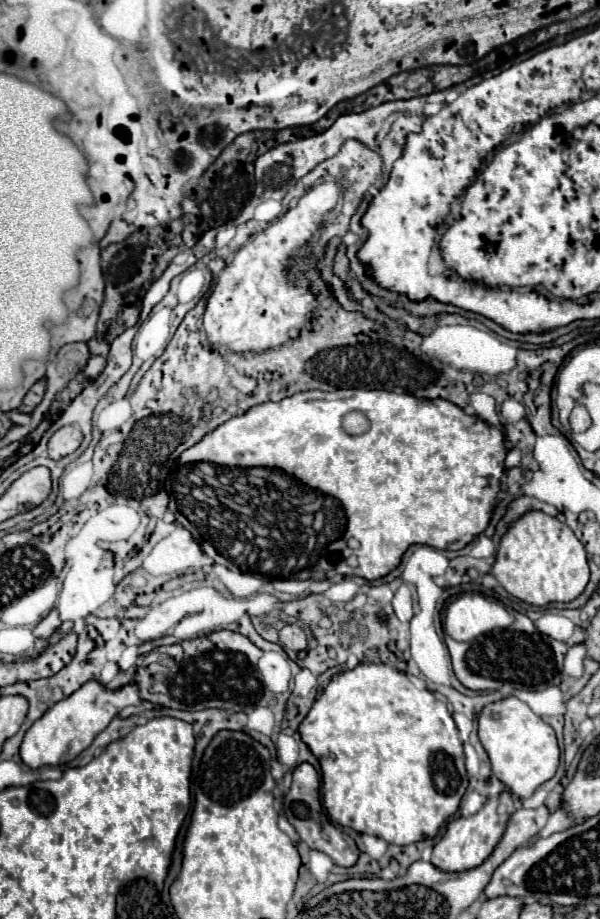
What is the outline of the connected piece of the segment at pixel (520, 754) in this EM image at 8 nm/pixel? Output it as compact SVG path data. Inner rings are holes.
M516 696L490 702L480 710L478 738L490 756L494 776L516 798L530 798L532 792L540 784L550 780L558 768L560 750L558 750L554 730Z

